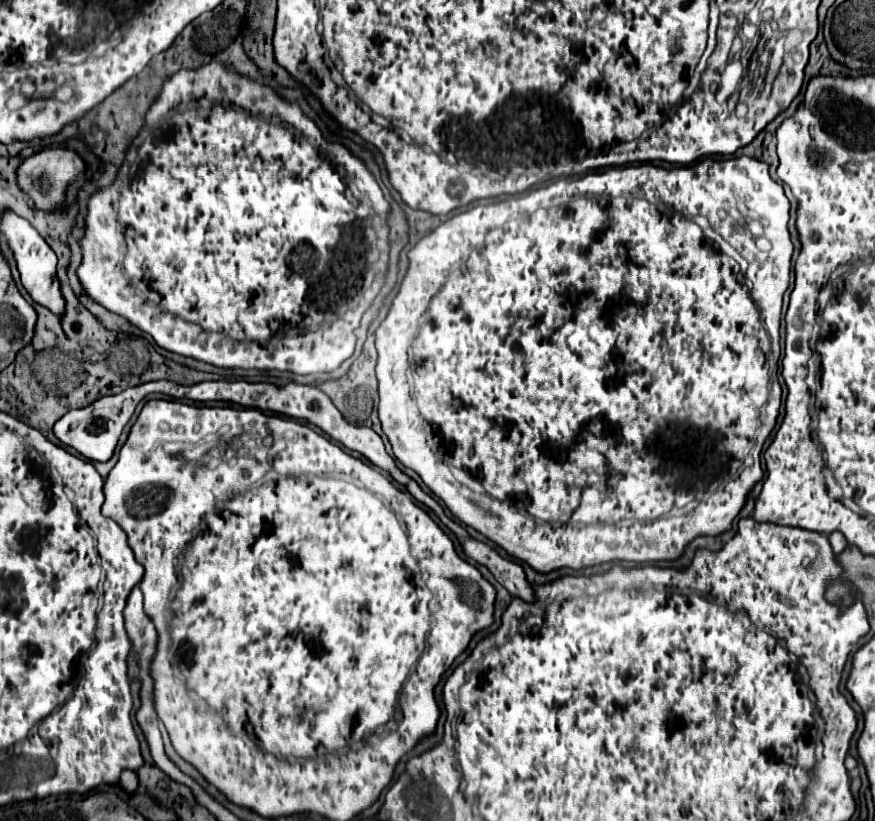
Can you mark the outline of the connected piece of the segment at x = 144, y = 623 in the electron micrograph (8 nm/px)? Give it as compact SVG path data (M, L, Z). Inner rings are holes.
M139 584L131 590L125 606L125 630L129 634L129 640L133 644L133 652L139 652L139 666L141 672L151 674L151 660L153 654L157 654L157 630L153 626L153 620L143 610L143 594L139 590Z

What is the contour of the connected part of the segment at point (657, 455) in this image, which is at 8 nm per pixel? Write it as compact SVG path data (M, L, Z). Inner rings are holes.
M739 156L739 158L727 158L727 160L713 160L713 158L707 158L707 160L703 160L703 162L699 162L699 164L692 164L692 165L688 165L688 166L681 166L681 168L671 168L671 170L667 170L667 168L661 168L661 166L654 166L654 165L653 165L653 164L651 164L651 163L648 163L648 162L647 162L647 163L641 163L641 164L640 164L640 165L637 165L637 166L636 166L636 165L635 165L635 166L634 166L634 165L632 165L632 164L629 164L629 166L627 166L627 165L624 165L624 166L615 166L615 167L609 167L609 168L607 168L607 169L606 169L606 170L605 170L605 171L604 171L604 172L601 172L601 173L598 173L598 172L596 172L596 173L597 173L597 174L589 174L589 176L583 176L583 178L579 178L579 180L559 180L559 182L553 182L553 184L549 184L549 186L545 186L545 188L539 188L539 190L531 190L531 192L527 192L527 194L523 194L523 196L519 196L519 198L509 198L509 200L505 200L505 202L495 202L495 204L487 204L487 206L475 206L475 208L469 208L469 210L465 210L465 212L461 212L461 214L457 214L457 216L453 216L453 218L449 218L449 220L447 220L447 222L443 222L443 224L441 224L441 226L439 226L439 228L435 228L435 230L433 230L433 232L429 232L429 234L427 234L427 236L423 236L423 238L421 238L421 240L419 240L419 242L417 242L417 244L415 244L415 248L413 248L413 250L411 250L411 252L409 252L409 270L407 270L407 274L405 274L405 278L403 278L403 282L401 282L401 290L399 290L399 294L397 294L397 296L395 296L395 300L393 300L393 304L391 304L391 310L389 310L389 314L387 314L387 318L385 318L385 320L383 320L383 324L381 324L381 326L379 326L379 328L377 328L377 332L375 332L375 336L377 336L377 340L375 340L375 346L377 346L377 352L379 352L379 360L377 360L377 380L379 380L379 420L381 420L381 426L383 426L383 432L385 432L385 434L387 434L387 438L389 438L389 442L391 442L391 446L393 446L393 452L395 452L395 456L397 456L397 458L399 458L399 460L401 460L401 464L403 464L403 466L407 466L407 468L411 468L411 470L414 470L414 471L415 471L415 472L416 472L416 473L417 473L417 474L418 474L418 475L419 475L419 476L420 476L420 477L421 477L421 480L423 480L423 482L425 482L425 486L429 486L429 490L431 490L431 492L433 492L433 494L435 494L435 496L439 496L439 498L441 498L441 500L443 500L443 502L445 502L445 506L447 506L447 508L449 508L449 510L451 510L451 512L453 512L453 514L455 514L455 516L457 516L457 518L459 518L459 520L461 520L461 522L465 522L465 524L467 524L467 526L471 526L471 528L475 528L475 530L477 530L477 532L481 532L481 534L483 534L483 536L487 536L487 538L489 538L489 540L493 540L493 542L495 542L495 544L499 544L499 546L503 546L503 548L505 548L505 550L507 550L507 552L509 552L509 556L513 556L513 558L517 558L517 560L521 560L521 562L527 562L527 564L529 564L529 566L531 566L531 568L535 568L535 570L537 570L537 572L551 572L551 570L557 570L557 568L573 568L573 570L579 570L579 568L585 568L585 566L593 566L593 564L603 564L603 562L615 562L615 560L621 560L621 562L635 562L635 564L641 564L641 562L659 562L659 560L675 560L675 558L679 558L679 556L681 556L681 554L683 554L683 550L685 550L685 546L687 546L687 544L689 544L689 542L691 542L691 540L693 540L693 538L695 538L695 536L703 536L703 534L705 534L705 536L707 536L707 534L721 534L721 532L725 532L725 530L729 530L729 528L731 528L731 522L733 522L733 518L735 518L735 516L737 516L737 514L739 514L739 510L741 510L741 508L743 508L743 504L745 504L745 498L747 498L747 494L749 494L749 490L751 490L751 488L753 488L753 484L755 484L755 482L758 482L758 481L760 481L760 480L762 480L762 479L763 479L763 475L764 475L764 471L763 471L763 470L762 470L762 468L761 468L761 453L762 453L762 451L761 451L761 450L762 450L762 447L763 447L763 445L764 445L764 442L765 442L765 441L766 441L766 440L767 440L767 438L768 438L768 437L769 437L769 435L770 435L770 433L771 433L771 432L772 432L772 431L773 431L773 429L774 429L774 426L775 426L775 425L776 425L776 422L777 422L777 417L778 417L778 415L779 415L779 411L778 411L778 410L779 410L779 408L780 408L780 404L781 404L781 394L782 394L782 390L781 390L781 386L780 386L780 384L779 384L779 381L778 381L778 379L777 379L777 378L778 378L778 369L779 369L779 359L780 359L780 354L781 354L781 347L780 347L780 331L779 331L779 329L780 329L780 324L781 324L781 306L783 306L783 294L785 294L785 290L787 290L787 286L789 286L789 274L791 274L791 256L793 256L793 244L791 244L791 238L789 238L789 230L787 230L787 222L789 222L789 200L787 200L787 196L785 196L785 192L783 192L783 186L781 186L781 184L779 184L779 182L775 182L775 180L773 180L773 178L771 178L771 176L769 176L769 166L767 166L767 164L765 164L765 162L759 162L759 160L755 160L755 158L749 158L749 156ZM457 266L461 266L461 270L457 270L457 274L451 274L451 270L453 270L453 268L457 268ZM741 272L742 272L742 273L743 273L743 274L744 274L744 275L745 275L745 277L746 277L746 278L747 278L747 279L749 279L749 280L750 280L750 281L751 281L751 282L753 282L753 287L752 287L752 289L751 289L751 294L749 294L749 290L747 290L747 286L745 286L745 278L743 278L743 274L741 274ZM439 292L441 292L441 294L445 294L445 298L457 298L457 308L445 308L445 298L443 298L443 296L435 296L435 294L439 294ZM409 350L411 350L411 356L413 356L413 364L411 364L411 384L409 384L409 378L407 378L407 370L409 370ZM440 436L442 436L442 437L443 437L443 439L444 439L444 442L445 442L445 445L446 445L446 446L448 446L448 447L447 447L447 450L439 450L439 452L438 452L438 449L439 449L439 447L440 447L440 444L441 444L441 443L440 443ZM454 444L457 444L457 446L459 446L459 448L463 448L463 456L459 456L459 459L453 459L453 458L454 458L454 457L453 457L453 456L450 456L450 452L453 452L453 451L454 451L454 449L455 449L455 447L456 447L456 446L455 446L455 445L454 445ZM749 452L750 452L750 455L755 455L755 461L754 461L754 462L753 462L753 464L751 464L751 466L749 466L749 468L745 468L745 470L743 470L743 471L742 471L742 472L741 472L741 474L739 474L739 468L741 468L741 464L743 464L743 460L745 460L745 458L747 458L747 454L749 454ZM439 459L442 459L442 460L443 460L443 461L445 461L445 462L446 462L446 463L447 463L447 465L448 465L448 467L449 467L449 468L447 468L447 466L441 466L441 460L439 460ZM731 468L737 468L737 470L735 470L735 474L739 474L739 475L738 475L738 476L736 476L736 477L735 477L735 478L733 478L733 479L731 479L731 480L730 480L730 481L728 481L728 482L725 482L725 480L724 480L724 479L717 479L717 478L721 478L721 476L723 476L723 470L725 470L725 472L727 472L727 470L729 470L729 472L731 472Z

